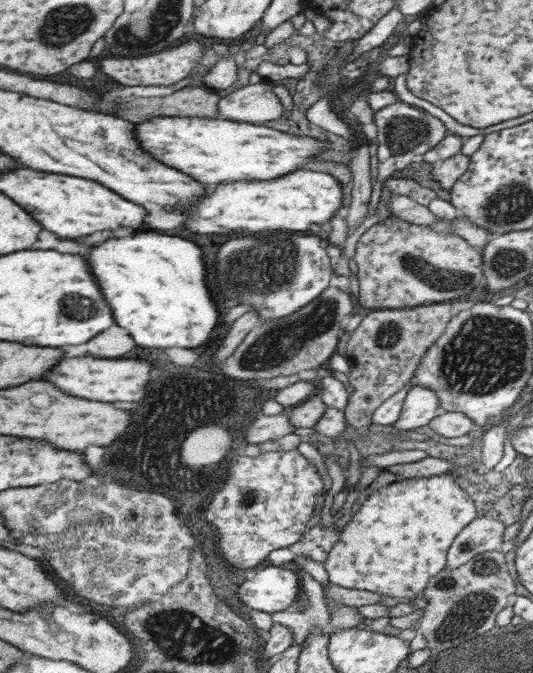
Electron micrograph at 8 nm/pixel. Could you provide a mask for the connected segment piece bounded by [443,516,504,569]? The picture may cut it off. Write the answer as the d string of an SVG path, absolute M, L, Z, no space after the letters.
M484 516L473 519L455 535L447 549L443 569L457 568L476 554L498 549L502 542L503 529L503 523L497 520Z

